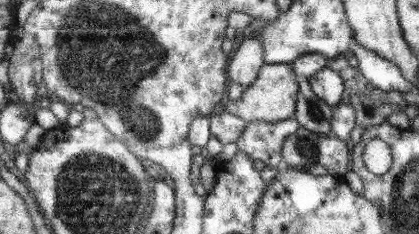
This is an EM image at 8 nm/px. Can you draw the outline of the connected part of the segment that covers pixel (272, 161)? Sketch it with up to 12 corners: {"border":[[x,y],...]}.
{"border":[[294,117],[248,122],[238,149],[263,161],[267,172],[284,165],[286,139],[299,129]]}

